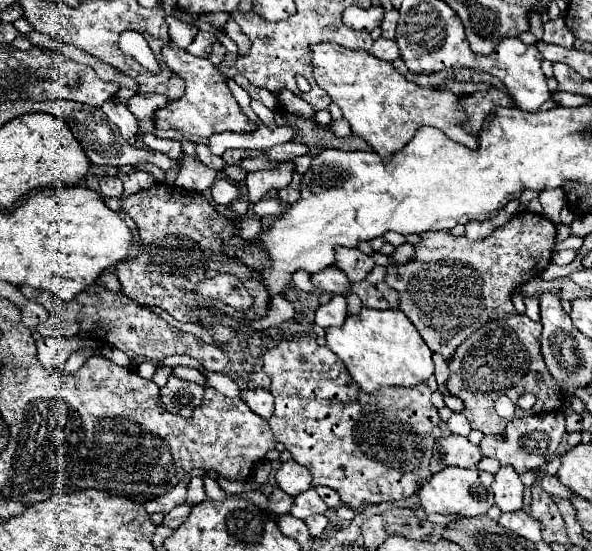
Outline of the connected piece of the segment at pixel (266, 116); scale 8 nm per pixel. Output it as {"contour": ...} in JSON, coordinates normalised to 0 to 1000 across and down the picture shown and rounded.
{"contour":[[[427,183],[427,187],[424,187],[424,198],[438,209],[438,216],[441,216],[451,230],[458,230],[458,234],[465,234],[465,230],[468,230],[468,227],[465,227],[465,216],[461,216],[461,209],[465,209],[465,205],[461,205],[458,198],[451,198],[441,183]]]}

